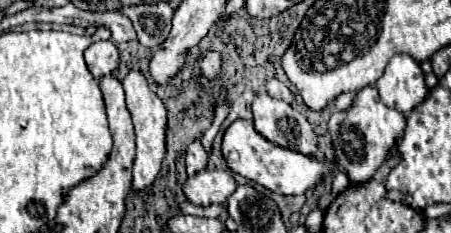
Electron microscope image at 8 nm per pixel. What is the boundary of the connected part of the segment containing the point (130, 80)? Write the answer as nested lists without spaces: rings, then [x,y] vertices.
[[[130,69],[124,77],[124,91],[126,91],[126,105],[130,109],[134,131],[136,131],[136,161],[134,161],[134,181],[132,187],[136,191],[146,189],[152,185],[160,171],[160,163],[164,159],[164,133],[166,133],[166,107],[162,99],[150,89],[148,79],[140,69]]]

